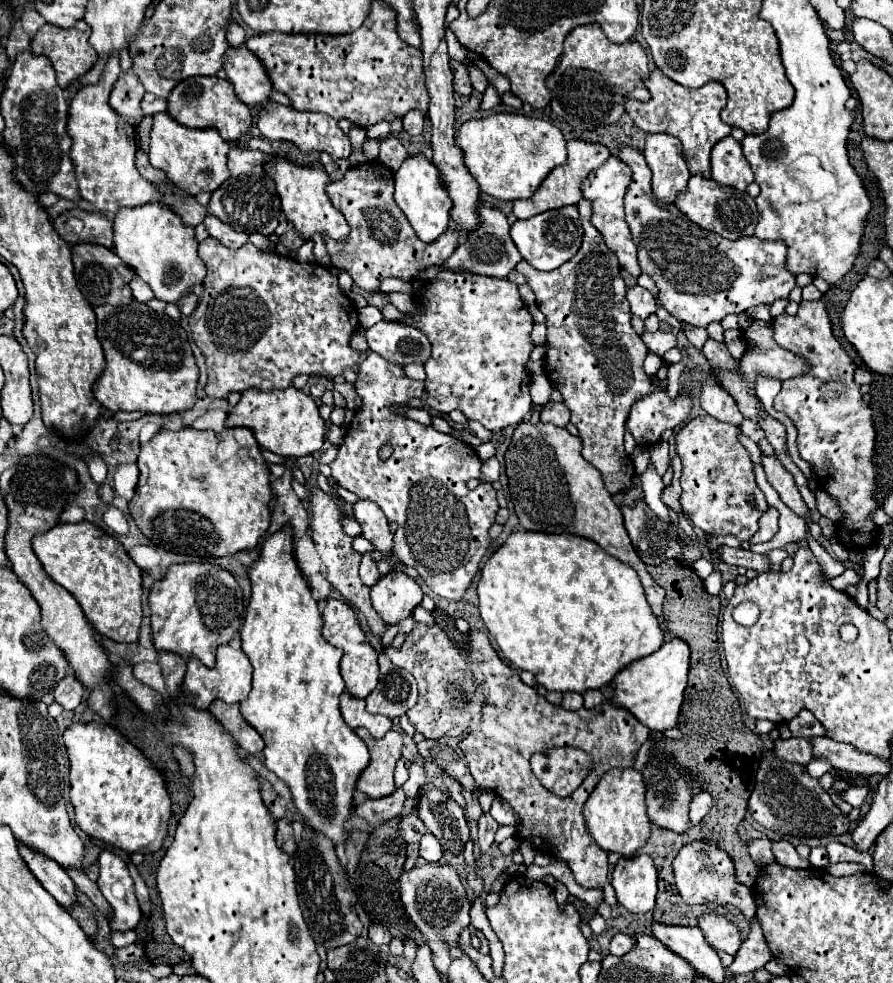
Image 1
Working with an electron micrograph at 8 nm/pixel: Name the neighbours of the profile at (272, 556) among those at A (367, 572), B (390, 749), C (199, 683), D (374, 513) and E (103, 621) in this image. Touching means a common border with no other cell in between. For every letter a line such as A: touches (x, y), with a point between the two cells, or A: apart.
A: apart
B: touches (369, 756)
C: touches (252, 674)
D: apart
E: apart

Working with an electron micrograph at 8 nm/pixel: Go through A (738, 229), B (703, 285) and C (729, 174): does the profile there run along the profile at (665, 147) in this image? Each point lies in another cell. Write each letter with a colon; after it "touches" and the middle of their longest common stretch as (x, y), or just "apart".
A: touches (682, 190)
B: touches (651, 182)
C: apart

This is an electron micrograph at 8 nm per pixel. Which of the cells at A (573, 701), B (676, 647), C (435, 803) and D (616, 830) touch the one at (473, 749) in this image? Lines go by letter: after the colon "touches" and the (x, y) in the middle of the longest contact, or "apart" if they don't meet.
A: touches (569, 709)
B: touches (633, 714)
C: apart
D: touches (587, 799)

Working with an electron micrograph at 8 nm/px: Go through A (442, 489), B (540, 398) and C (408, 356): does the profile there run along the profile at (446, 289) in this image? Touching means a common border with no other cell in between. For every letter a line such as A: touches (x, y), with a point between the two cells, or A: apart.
A: touches (424, 389)
B: touches (529, 391)
C: touches (425, 334)

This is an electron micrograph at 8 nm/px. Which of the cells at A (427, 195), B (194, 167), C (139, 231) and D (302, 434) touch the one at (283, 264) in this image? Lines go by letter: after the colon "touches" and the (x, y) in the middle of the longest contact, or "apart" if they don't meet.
A: apart
B: apart
C: touches (203, 262)
D: touches (266, 389)

